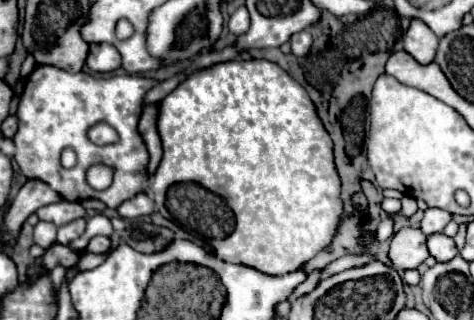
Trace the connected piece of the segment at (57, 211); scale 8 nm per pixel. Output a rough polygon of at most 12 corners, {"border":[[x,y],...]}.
{"border":[[61,199],[37,209],[39,219],[57,227],[87,219],[81,203]]}

